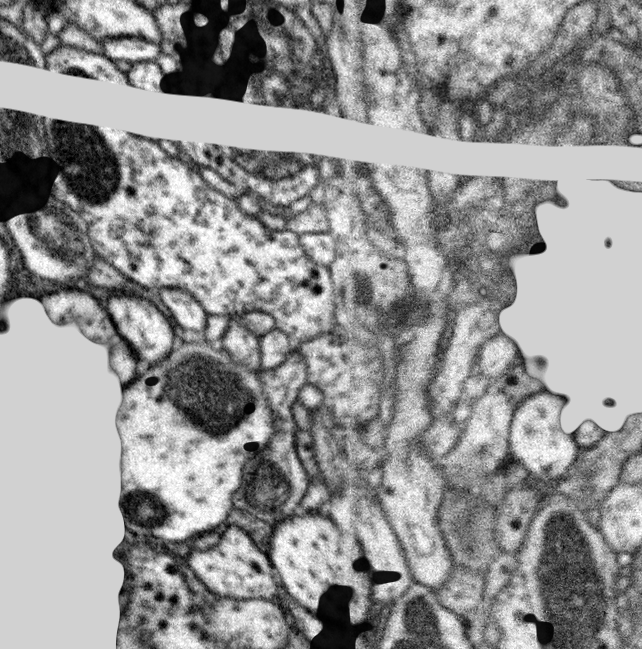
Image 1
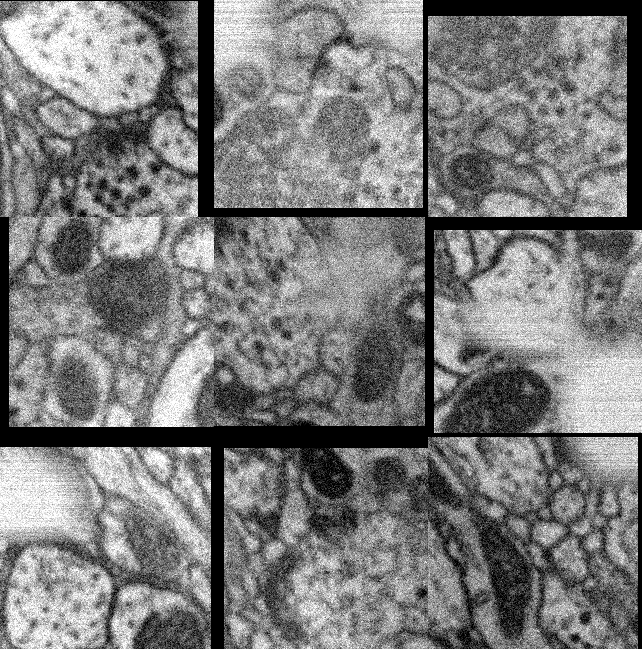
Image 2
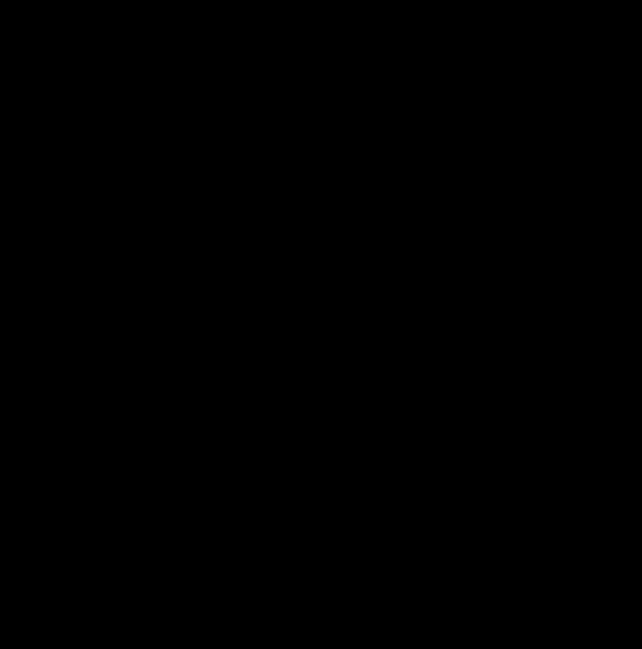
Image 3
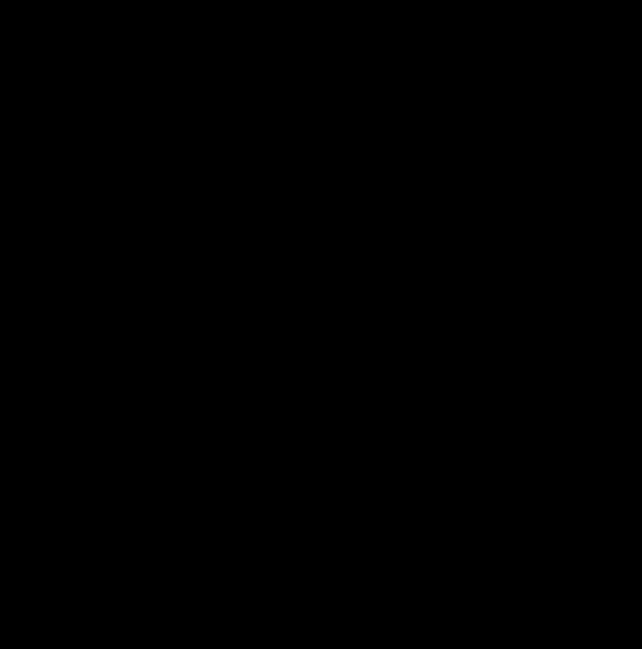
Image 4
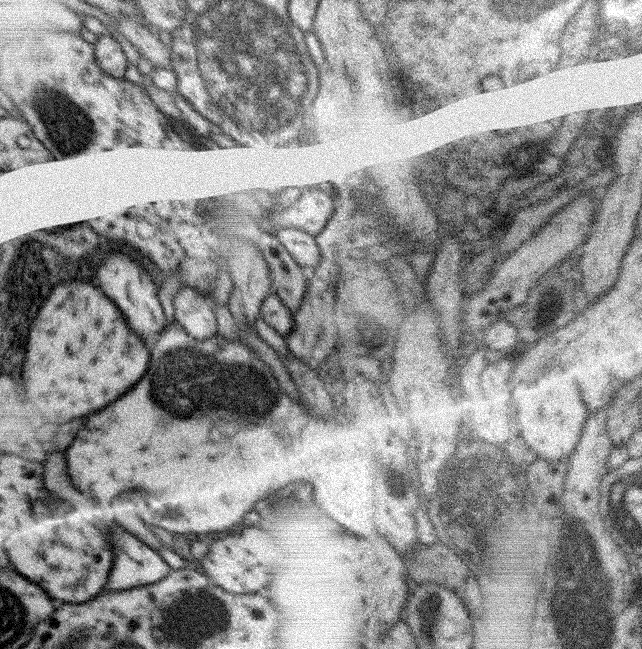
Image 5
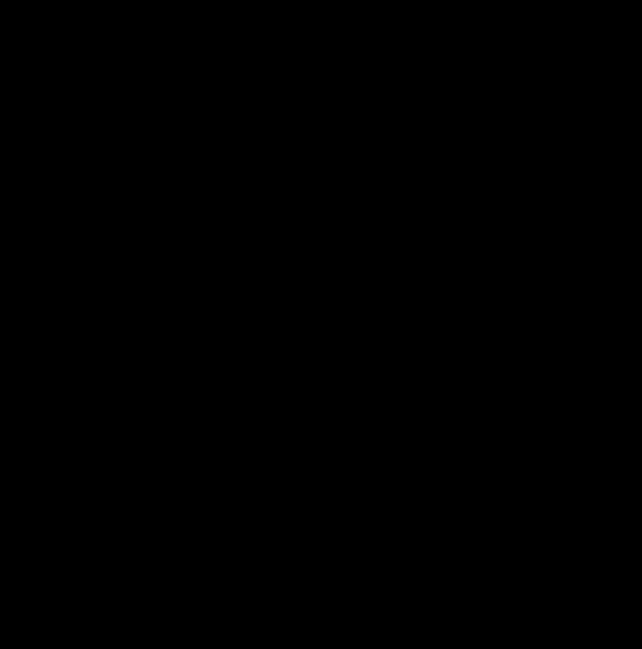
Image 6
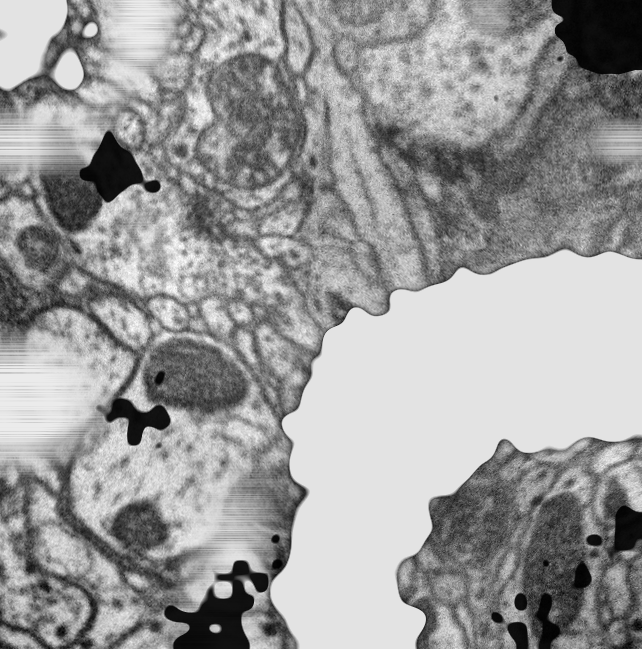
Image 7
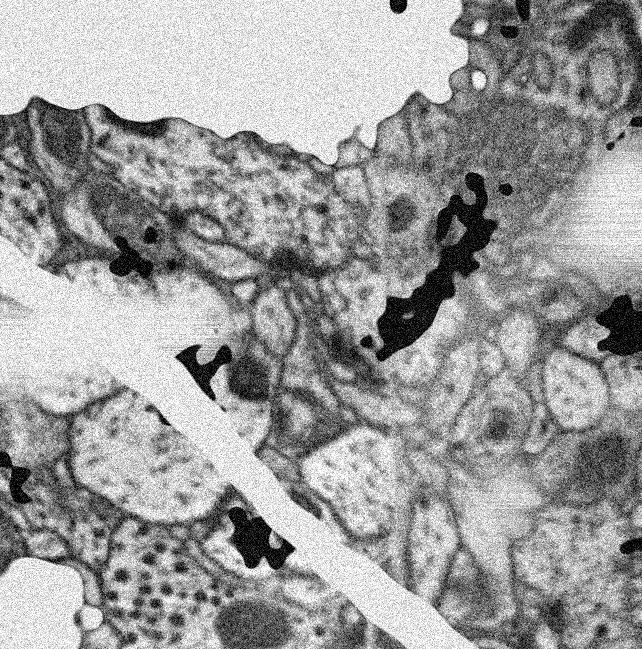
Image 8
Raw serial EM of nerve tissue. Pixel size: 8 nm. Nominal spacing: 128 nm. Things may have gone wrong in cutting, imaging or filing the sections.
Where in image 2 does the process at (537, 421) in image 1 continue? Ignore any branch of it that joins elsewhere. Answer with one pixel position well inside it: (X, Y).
(135, 231)

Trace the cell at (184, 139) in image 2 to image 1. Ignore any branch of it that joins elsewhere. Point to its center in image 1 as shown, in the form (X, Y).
(236, 569)

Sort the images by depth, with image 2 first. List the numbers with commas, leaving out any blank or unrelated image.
2, 8, 1, 7, 5

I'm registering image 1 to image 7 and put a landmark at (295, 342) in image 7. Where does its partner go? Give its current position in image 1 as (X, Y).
(318, 340)

